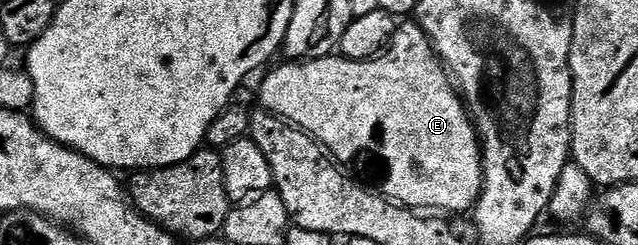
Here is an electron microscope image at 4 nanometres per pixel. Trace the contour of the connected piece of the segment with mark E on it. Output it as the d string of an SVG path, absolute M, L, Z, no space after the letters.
M406 19L403 21L406 22L403 25L401 22L395 28L394 37L385 52L372 61L350 61L341 55L331 55L318 57L315 61L291 60L286 63L290 65L276 66L262 81L261 108L267 113L273 113L275 117L281 117L282 120L297 125L305 133L310 134L339 166L353 171L359 178L371 177L379 185L377 188L380 190L381 196L415 211L441 211L446 215L466 215L477 206L478 197L482 193L482 147L478 131L474 127L473 120L446 66L442 64L442 58L435 54L426 32L418 26L417 20Z

